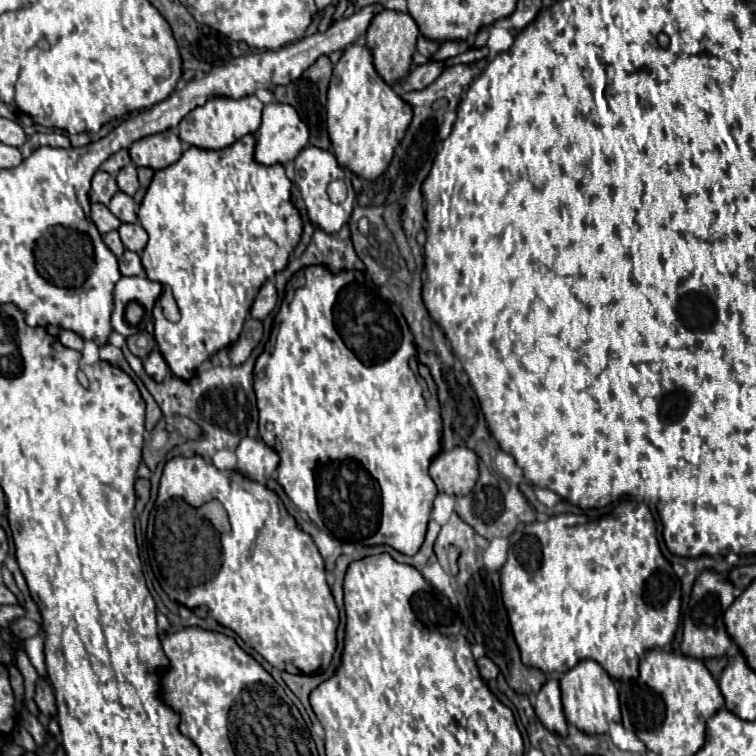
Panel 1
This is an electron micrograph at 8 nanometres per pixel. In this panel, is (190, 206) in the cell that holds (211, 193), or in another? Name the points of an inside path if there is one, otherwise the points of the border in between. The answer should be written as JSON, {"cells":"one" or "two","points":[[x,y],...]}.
{"cells":"one","points":[[199,198]]}

